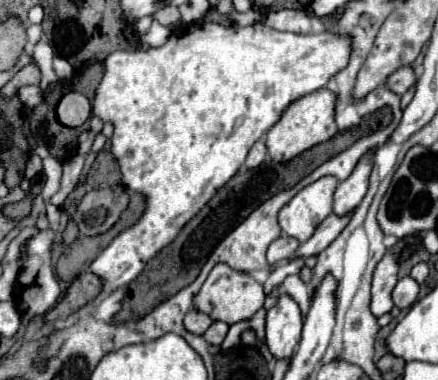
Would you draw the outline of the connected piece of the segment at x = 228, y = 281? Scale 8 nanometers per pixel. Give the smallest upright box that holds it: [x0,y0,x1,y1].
[196,264,264,324]

